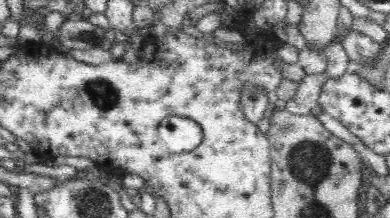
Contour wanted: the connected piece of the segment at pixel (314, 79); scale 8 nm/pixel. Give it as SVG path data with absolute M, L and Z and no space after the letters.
M327 72L319 74L305 74L300 81L296 95L286 102L285 108L294 115L308 115L312 109L318 107L322 85L330 79Z

